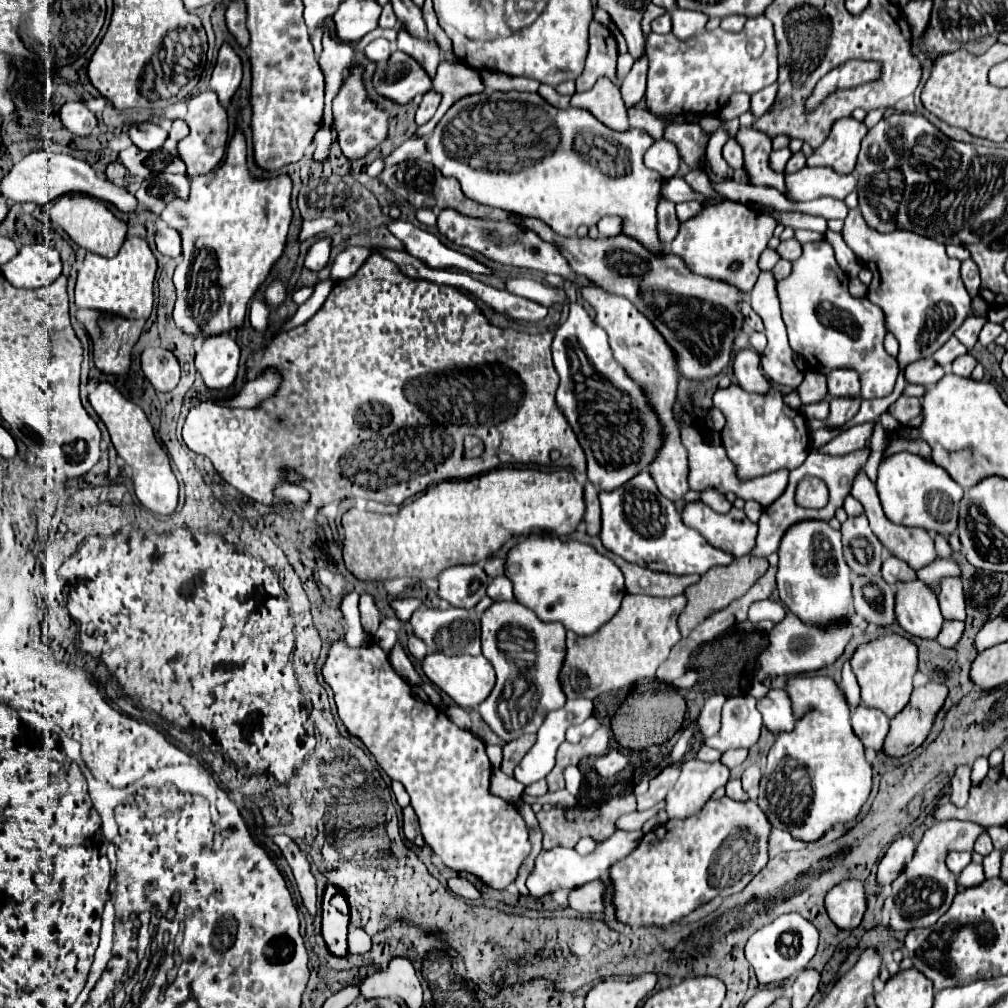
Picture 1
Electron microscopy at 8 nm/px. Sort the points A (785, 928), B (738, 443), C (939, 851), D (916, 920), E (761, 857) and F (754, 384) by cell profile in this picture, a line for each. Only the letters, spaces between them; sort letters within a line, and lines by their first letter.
A
B
C D
E
F

